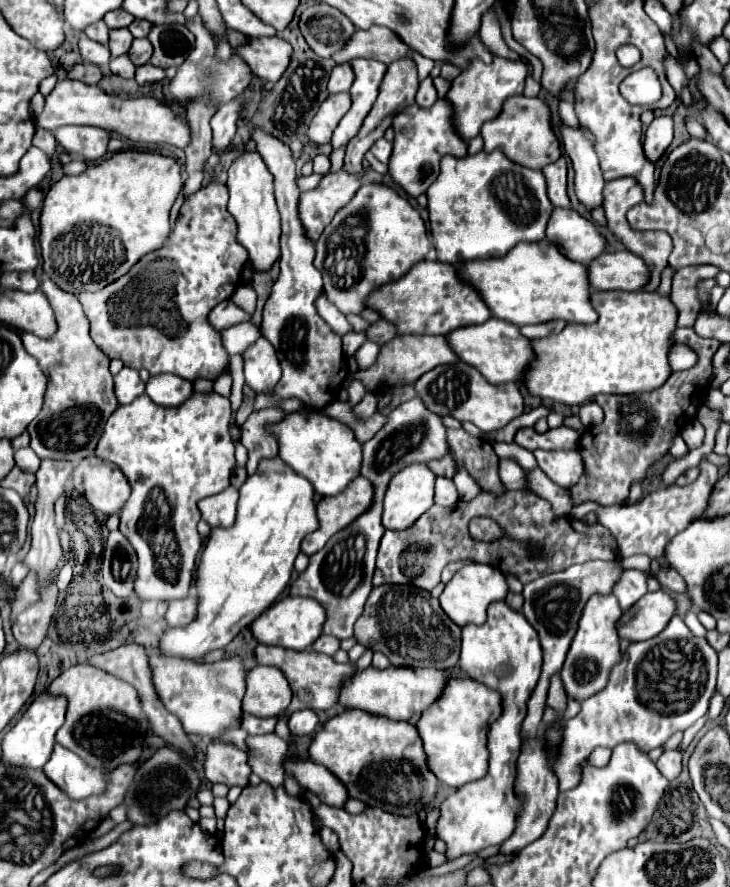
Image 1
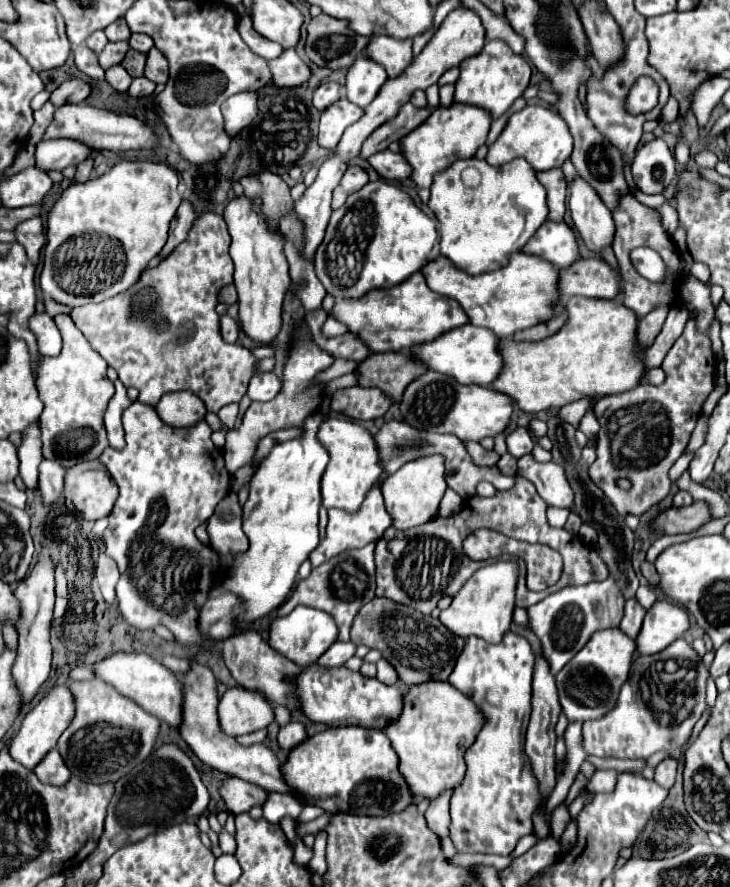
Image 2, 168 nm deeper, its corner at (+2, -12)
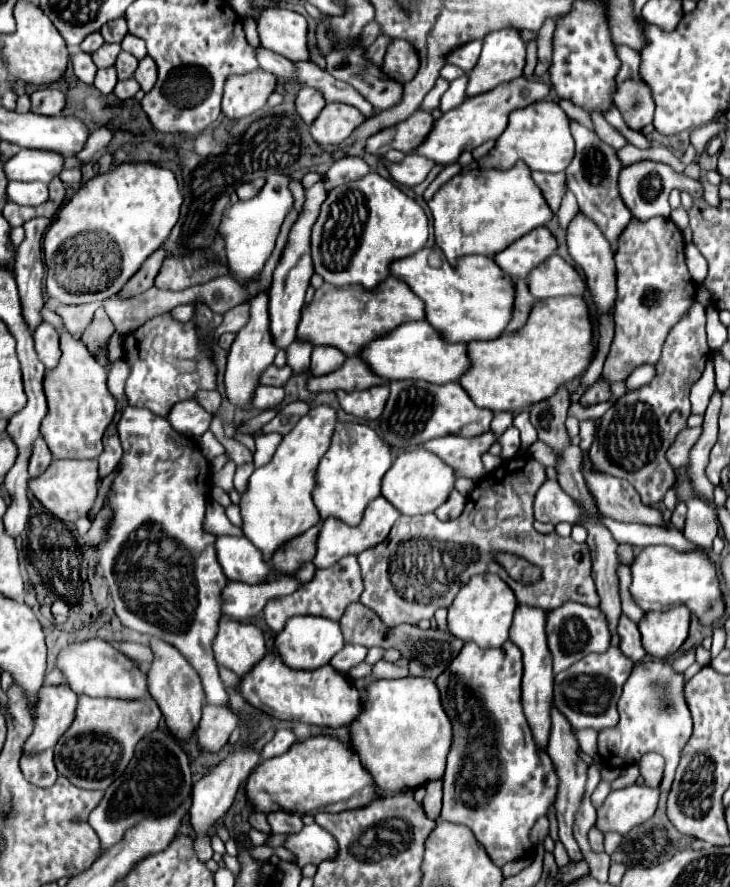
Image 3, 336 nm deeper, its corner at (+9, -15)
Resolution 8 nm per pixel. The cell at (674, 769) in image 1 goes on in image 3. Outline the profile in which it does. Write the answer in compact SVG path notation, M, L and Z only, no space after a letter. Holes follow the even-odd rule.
M657 753L643 755L643 759L639 761L639 767L641 767L641 775L643 775L647 787L659 787L661 785L663 769L665 769L665 761L661 755L657 755Z

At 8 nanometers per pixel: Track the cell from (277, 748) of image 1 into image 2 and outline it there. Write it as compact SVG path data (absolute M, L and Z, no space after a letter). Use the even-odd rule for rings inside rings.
M270 794L264 804L264 818L272 824L278 824L282 818L290 816L298 820L302 812L302 802L296 796L282 796L282 794Z

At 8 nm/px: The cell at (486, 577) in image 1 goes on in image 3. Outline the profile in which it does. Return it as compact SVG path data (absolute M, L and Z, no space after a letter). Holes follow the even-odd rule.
M495 573L473 575L469 583L461 587L455 601L449 607L447 631L463 641L473 641L479 647L501 647L509 639L509 627L513 619L513 611L517 609L515 595L511 587Z

